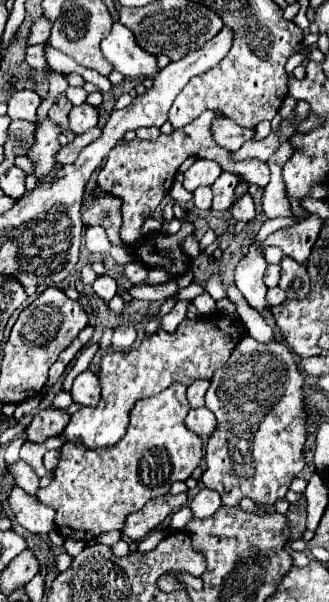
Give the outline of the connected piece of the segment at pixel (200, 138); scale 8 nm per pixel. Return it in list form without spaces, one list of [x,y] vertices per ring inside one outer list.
[[[205,111],[199,119],[195,119],[187,127],[175,129],[171,135],[159,135],[157,141],[133,139],[129,143],[115,145],[115,149],[111,149],[107,163],[99,171],[97,185],[101,187],[101,191],[113,193],[123,199],[121,237],[127,245],[135,243],[143,235],[141,229],[143,229],[145,219],[157,209],[163,195],[171,189],[177,169],[189,155],[199,155],[201,159],[213,159],[223,167],[223,171],[233,171],[233,173],[245,177],[249,183],[255,183],[259,187],[265,187],[269,183],[269,167],[267,169],[251,169],[253,161],[233,163],[231,157],[223,153],[225,149],[215,143],[215,137],[211,137],[211,123],[215,123],[217,119],[223,119],[221,111]]]

